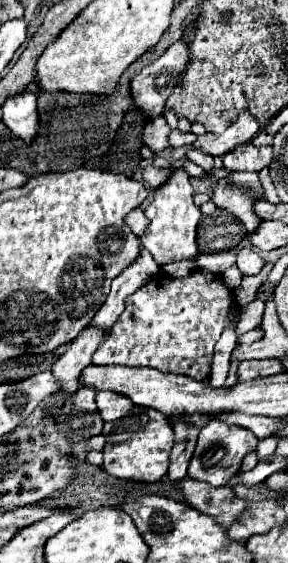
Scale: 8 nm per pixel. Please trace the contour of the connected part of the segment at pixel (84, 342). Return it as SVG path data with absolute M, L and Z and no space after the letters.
M86 325L72 343L68 343L68 351L54 363L52 373L60 379L62 391L74 395L78 389L78 375L82 369L92 363L92 353L104 339L104 331L96 329L94 325Z

